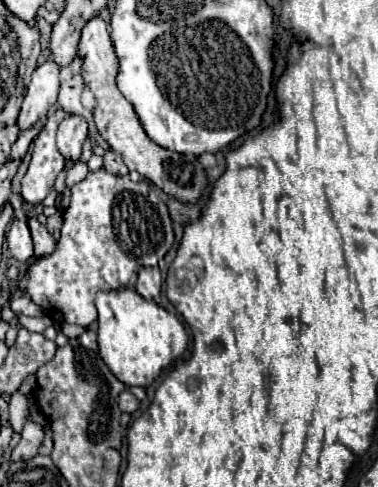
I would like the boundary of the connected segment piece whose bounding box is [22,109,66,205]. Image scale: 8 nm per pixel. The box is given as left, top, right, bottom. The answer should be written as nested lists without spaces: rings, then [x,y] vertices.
[[[62,109],[50,115],[34,143],[32,161],[22,179],[22,197],[28,205],[40,205],[54,187],[56,175],[64,169],[66,159],[60,155],[56,147],[56,129],[64,117],[66,113]]]

